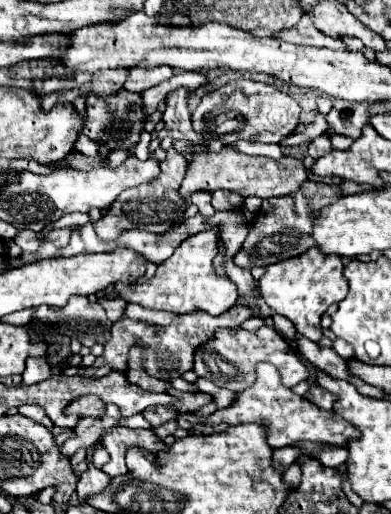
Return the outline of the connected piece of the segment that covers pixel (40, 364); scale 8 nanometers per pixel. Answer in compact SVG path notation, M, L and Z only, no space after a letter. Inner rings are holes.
M28 357L26 359L26 369L22 373L22 381L26 385L32 385L32 383L40 383L40 381L46 381L48 377L52 377L52 365L46 357Z

